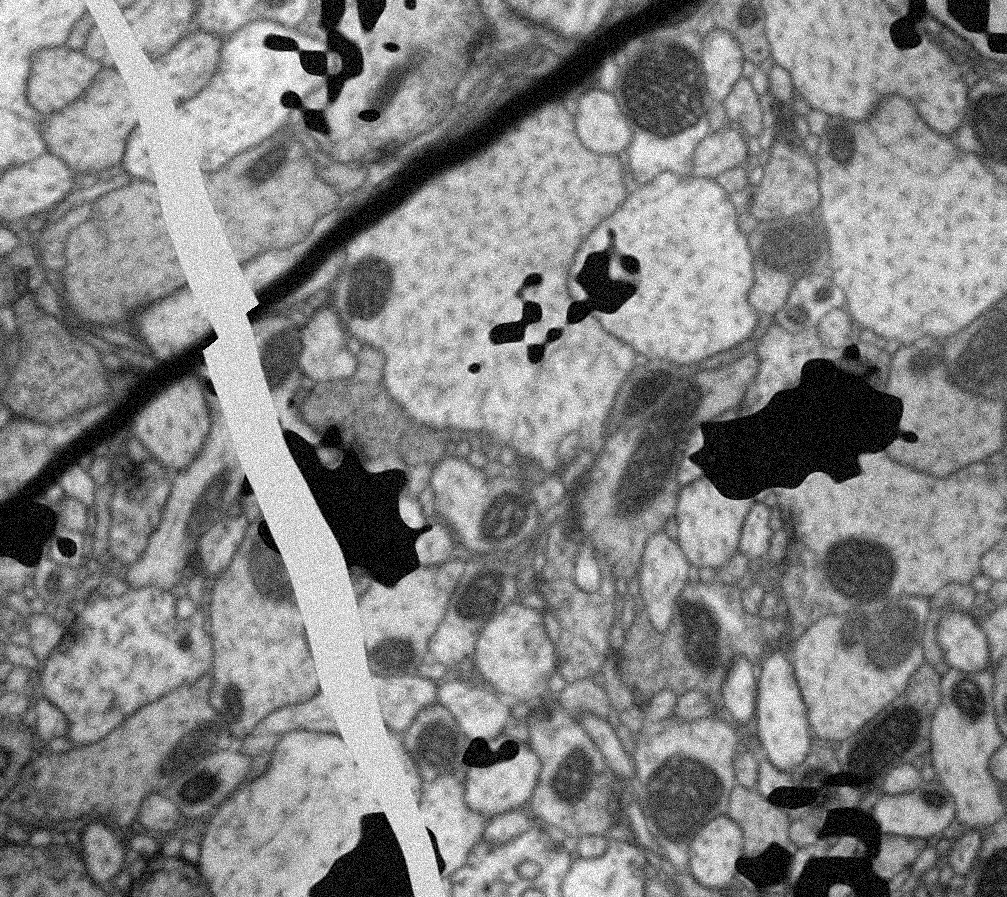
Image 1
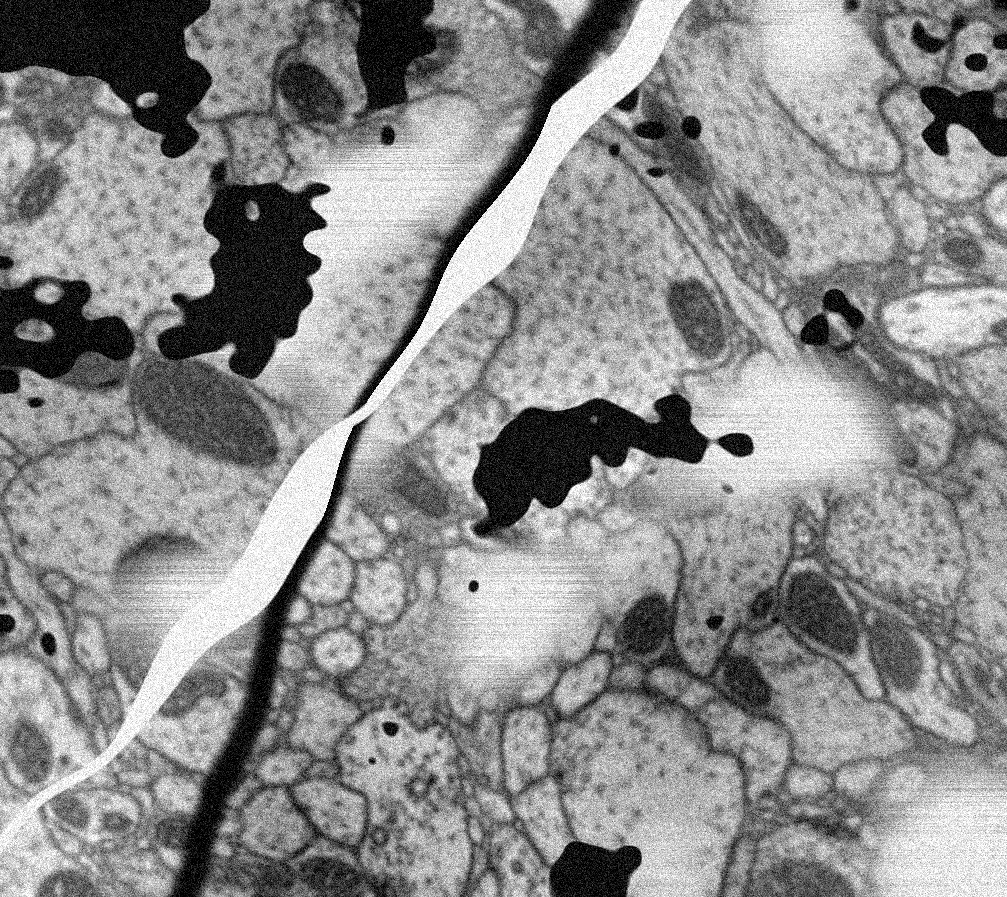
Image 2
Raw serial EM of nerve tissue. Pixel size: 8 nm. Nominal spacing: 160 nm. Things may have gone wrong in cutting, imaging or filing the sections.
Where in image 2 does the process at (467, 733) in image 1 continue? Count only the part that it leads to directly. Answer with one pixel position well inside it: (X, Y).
(575, 688)

